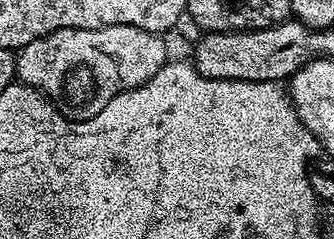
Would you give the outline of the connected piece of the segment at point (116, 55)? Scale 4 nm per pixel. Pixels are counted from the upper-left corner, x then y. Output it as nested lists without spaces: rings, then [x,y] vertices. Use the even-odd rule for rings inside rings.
[[[110,25],[102,29],[58,29],[49,35],[38,37],[19,48],[16,56],[16,79],[29,84],[55,101],[60,110],[70,119],[89,119],[102,109],[118,93],[141,87],[164,63],[169,62],[168,47],[164,44],[163,34],[155,35],[146,29],[138,29],[134,25]]]

